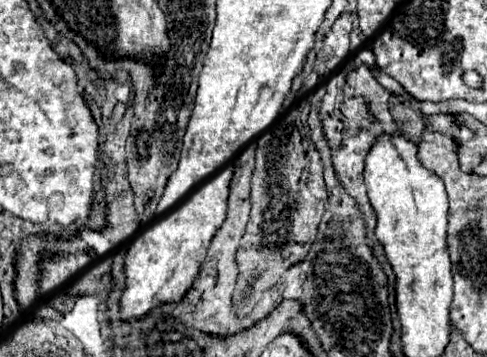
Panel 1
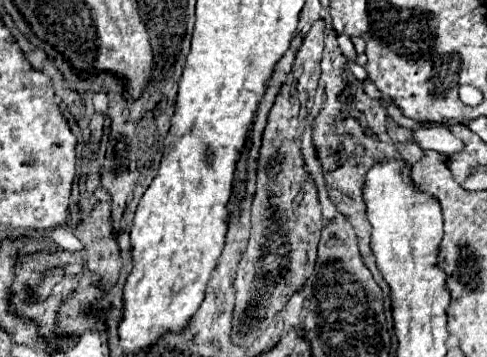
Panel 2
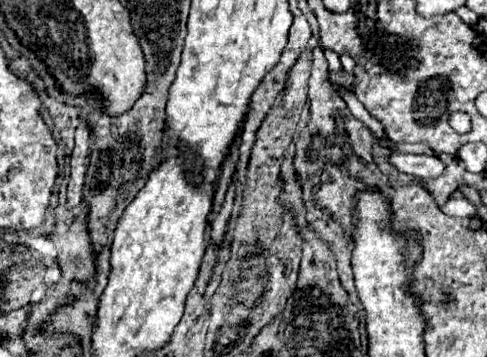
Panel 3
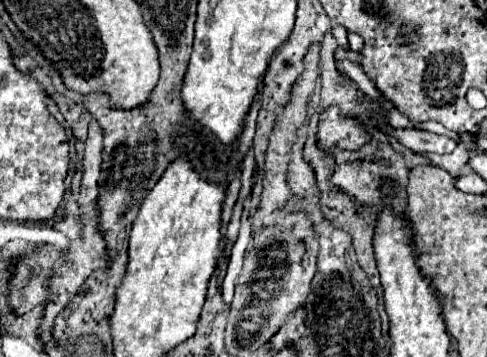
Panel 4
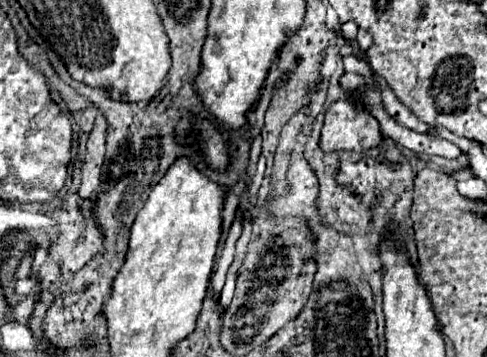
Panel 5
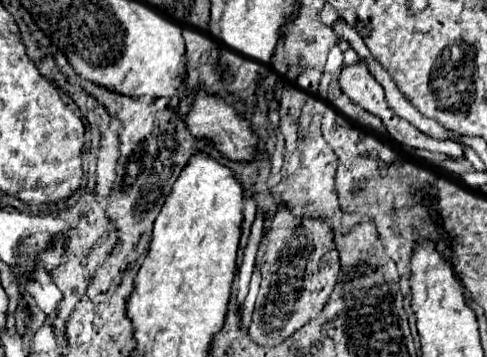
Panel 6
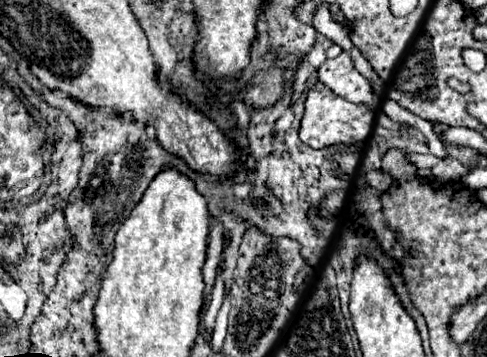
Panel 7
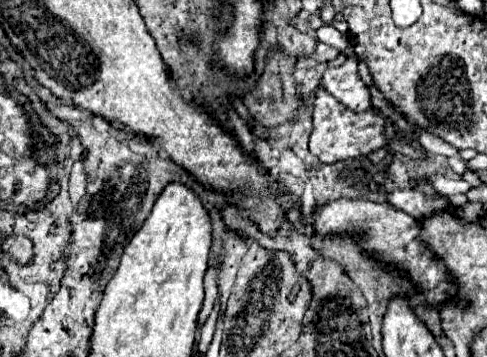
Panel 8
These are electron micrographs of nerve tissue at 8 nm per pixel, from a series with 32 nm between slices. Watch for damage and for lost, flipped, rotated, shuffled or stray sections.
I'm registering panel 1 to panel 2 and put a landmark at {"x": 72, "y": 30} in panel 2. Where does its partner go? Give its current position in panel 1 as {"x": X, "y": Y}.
{"x": 94, "y": 22}

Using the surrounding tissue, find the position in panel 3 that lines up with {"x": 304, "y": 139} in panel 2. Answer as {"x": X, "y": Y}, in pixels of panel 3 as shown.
{"x": 289, "y": 157}

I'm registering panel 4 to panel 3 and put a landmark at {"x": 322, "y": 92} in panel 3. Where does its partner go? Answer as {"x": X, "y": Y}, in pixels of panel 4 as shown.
{"x": 334, "y": 73}

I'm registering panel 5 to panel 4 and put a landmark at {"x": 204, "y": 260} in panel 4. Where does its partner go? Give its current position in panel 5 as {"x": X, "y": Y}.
{"x": 206, "y": 253}

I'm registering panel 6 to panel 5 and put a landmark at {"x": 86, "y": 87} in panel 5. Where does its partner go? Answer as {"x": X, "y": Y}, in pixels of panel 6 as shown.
{"x": 99, "y": 83}

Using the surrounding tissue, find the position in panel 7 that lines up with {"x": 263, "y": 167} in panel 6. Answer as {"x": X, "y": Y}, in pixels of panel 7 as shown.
{"x": 232, "y": 178}

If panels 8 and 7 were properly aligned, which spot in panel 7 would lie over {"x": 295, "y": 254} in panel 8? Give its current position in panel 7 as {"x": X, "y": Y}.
{"x": 295, "y": 245}

